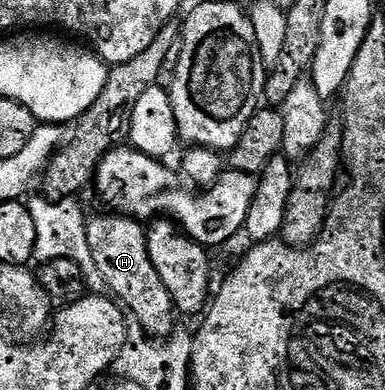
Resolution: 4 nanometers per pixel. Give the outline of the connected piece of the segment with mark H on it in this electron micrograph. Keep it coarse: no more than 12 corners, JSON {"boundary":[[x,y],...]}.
{"boundary":[[91,217],[87,243],[107,289],[151,336],[177,323],[146,229]]}

